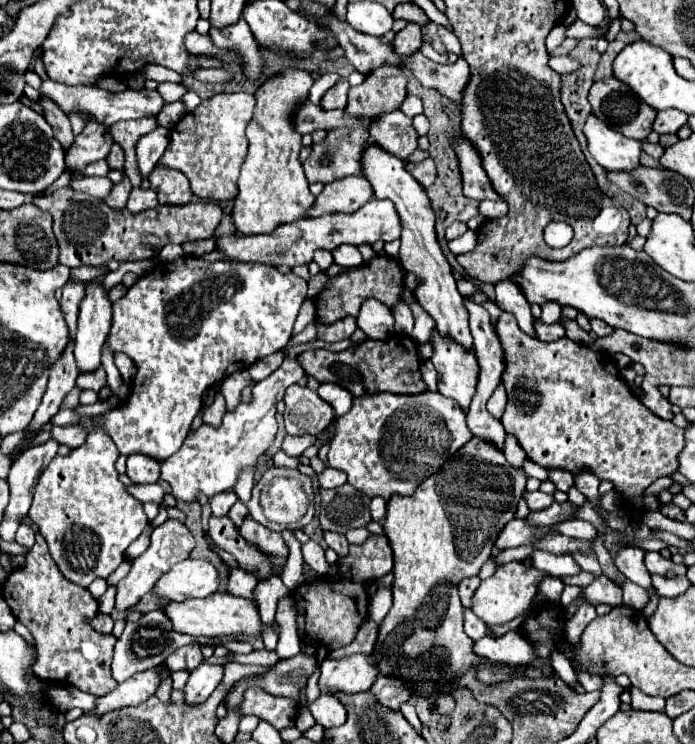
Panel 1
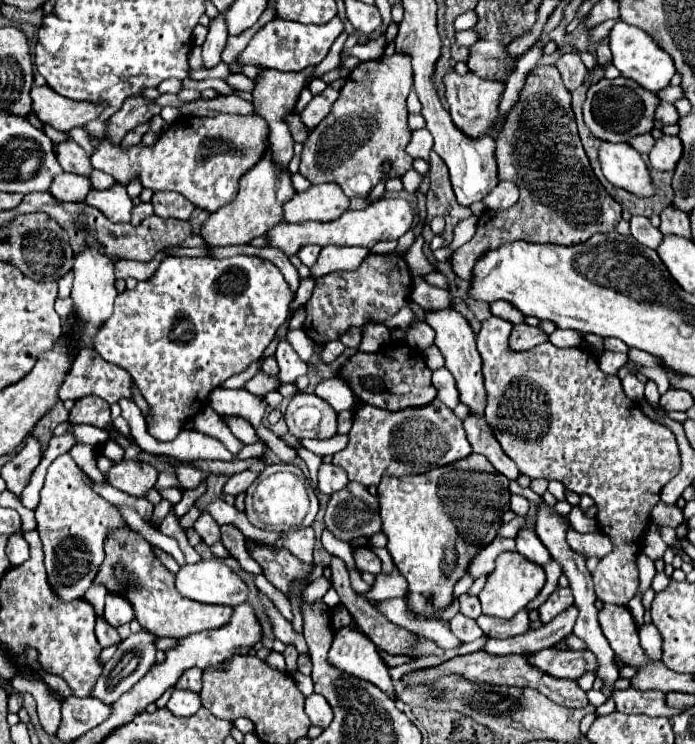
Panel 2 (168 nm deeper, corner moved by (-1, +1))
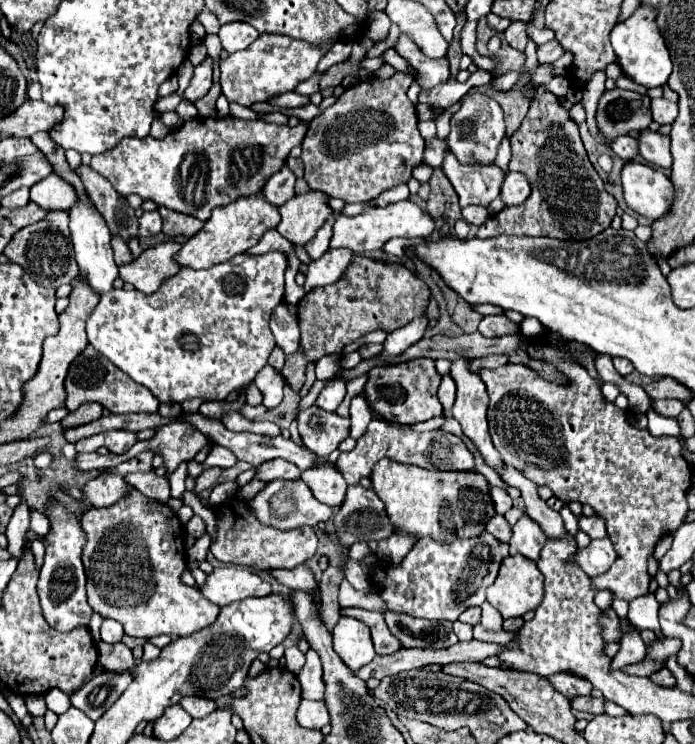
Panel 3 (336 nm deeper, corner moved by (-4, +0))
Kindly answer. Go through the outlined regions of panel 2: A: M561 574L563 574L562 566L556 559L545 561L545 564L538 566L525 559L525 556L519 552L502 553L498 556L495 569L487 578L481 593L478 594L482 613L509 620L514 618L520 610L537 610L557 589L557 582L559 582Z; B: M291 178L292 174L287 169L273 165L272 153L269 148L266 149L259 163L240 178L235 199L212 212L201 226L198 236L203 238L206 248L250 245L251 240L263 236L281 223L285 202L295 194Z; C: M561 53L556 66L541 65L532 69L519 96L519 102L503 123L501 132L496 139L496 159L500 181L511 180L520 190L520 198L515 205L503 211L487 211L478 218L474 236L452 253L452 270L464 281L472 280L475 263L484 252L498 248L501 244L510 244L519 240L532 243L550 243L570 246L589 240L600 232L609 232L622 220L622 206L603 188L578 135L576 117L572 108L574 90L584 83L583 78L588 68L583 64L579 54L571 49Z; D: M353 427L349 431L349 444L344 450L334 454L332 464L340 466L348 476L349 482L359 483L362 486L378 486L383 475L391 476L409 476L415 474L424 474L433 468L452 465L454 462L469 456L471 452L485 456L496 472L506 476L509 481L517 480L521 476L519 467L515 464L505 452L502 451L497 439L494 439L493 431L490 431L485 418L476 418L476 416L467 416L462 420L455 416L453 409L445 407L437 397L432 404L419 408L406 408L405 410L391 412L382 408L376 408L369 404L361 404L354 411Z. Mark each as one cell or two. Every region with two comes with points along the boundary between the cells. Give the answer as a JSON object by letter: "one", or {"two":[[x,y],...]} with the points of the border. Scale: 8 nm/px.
{"A":{"two":[[542,566],[541,569],[545,575],[544,583],[526,608]]},"B":"one","C":{"two":[[556,66],[560,73],[562,84],[570,93]]},"D":{"two":[[462,422],[464,434],[472,451]]}}

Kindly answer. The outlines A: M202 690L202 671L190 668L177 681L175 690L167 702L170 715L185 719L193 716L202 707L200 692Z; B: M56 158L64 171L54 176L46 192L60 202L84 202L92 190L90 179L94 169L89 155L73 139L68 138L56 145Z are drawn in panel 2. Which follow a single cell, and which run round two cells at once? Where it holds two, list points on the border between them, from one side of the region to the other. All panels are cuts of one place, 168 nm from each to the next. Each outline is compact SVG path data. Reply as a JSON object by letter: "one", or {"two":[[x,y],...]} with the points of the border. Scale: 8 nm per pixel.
{"A":{"two":[[175,688],[192,691],[199,695]]},"B":{"two":[[63,171],[83,175],[89,179]]}}

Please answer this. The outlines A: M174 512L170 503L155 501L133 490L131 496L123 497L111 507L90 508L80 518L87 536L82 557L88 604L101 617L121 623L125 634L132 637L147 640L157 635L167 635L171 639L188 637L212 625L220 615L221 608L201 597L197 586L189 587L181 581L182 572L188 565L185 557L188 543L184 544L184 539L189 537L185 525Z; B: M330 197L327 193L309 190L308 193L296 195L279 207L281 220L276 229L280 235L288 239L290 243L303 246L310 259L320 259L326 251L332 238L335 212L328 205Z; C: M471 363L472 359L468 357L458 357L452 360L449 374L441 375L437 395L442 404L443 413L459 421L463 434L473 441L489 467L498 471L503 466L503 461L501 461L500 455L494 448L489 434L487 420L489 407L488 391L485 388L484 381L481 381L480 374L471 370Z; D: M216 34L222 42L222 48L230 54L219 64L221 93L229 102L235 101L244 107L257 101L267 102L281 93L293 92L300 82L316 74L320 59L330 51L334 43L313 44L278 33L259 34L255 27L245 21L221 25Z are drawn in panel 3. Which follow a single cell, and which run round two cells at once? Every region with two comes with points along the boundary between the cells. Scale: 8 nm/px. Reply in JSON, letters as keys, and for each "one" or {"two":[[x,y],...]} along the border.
{"A":"one","B":{"two":[[334,216],[330,216],[303,246]]},"C":{"two":[[449,374],[456,387],[455,399],[452,402],[450,414]]},"D":{"two":[[259,34],[247,47],[230,54]]}}

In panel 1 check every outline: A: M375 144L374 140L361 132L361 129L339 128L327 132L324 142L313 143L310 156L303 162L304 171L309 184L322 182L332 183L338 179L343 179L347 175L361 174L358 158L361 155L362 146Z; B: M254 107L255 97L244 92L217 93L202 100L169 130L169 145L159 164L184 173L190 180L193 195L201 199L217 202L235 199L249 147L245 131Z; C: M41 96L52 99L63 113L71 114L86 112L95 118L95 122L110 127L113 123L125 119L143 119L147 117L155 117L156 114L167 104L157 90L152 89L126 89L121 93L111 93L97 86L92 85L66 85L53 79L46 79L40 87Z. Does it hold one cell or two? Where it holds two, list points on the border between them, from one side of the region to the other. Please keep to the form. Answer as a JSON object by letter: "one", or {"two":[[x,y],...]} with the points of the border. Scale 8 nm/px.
{"A":"one","B":"one","C":"one"}

